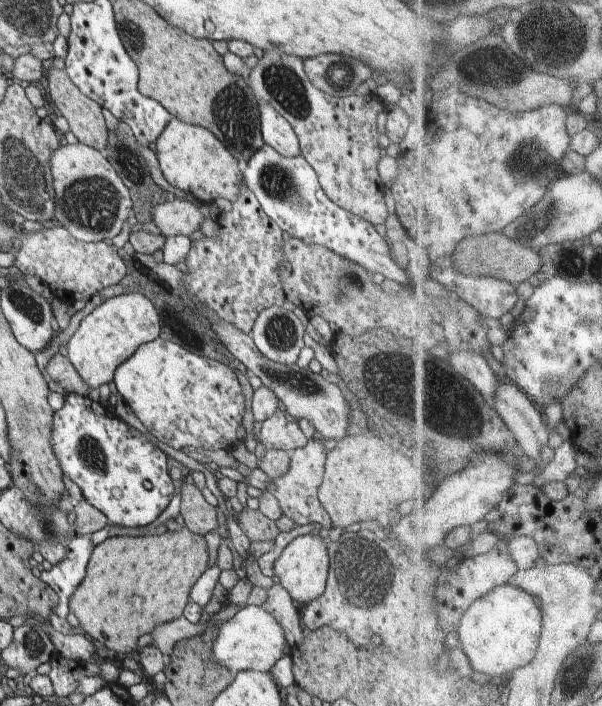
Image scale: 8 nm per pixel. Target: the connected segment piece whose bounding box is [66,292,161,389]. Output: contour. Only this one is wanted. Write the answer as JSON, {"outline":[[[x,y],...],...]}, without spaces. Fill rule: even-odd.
{"outline":[[[140,293],[123,294],[104,299],[101,306],[90,312],[70,338],[66,348],[68,360],[90,389],[113,381],[115,371],[128,361],[142,344],[160,337],[159,314],[152,302]]]}

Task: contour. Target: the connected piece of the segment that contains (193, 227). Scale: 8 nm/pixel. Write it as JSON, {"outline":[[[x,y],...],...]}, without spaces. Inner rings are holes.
{"outline":[[[180,199],[155,204],[152,218],[154,224],[164,237],[190,234],[200,229],[199,225],[205,218],[199,208],[190,202]]]}

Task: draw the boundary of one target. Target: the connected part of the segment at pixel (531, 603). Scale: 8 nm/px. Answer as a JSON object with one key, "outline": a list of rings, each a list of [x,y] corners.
{"outline":[[[509,583],[496,588],[468,610],[462,620],[459,637],[476,671],[486,673],[494,680],[508,672],[514,674],[534,662],[541,648],[544,628],[544,610],[538,606],[536,596]]]}

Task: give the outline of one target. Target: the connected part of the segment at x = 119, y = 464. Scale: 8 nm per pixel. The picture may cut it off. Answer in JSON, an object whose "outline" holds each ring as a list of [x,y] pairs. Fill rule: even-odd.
{"outline":[[[75,393],[64,395],[64,406],[54,414],[52,449],[63,474],[69,476],[84,495],[84,499],[106,516],[114,525],[139,528],[152,524],[168,507],[175,496],[176,482],[170,478],[168,458],[136,429],[130,427],[109,409]]]}

